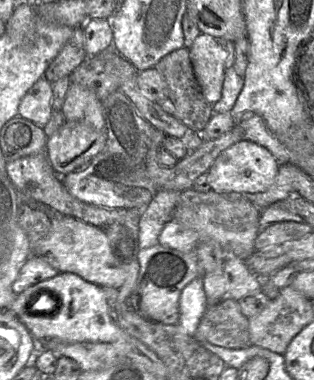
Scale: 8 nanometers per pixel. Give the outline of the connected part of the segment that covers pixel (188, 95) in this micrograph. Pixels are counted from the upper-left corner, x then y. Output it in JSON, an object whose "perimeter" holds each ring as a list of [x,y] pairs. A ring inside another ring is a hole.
{"perimeter":[[[185,47],[164,56],[155,67],[168,85],[168,98],[172,101],[175,112],[173,116],[192,130],[203,133],[213,116],[213,105],[204,97],[195,77],[189,50]]]}

